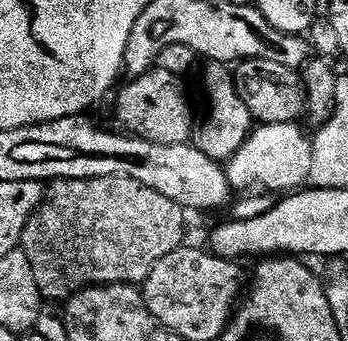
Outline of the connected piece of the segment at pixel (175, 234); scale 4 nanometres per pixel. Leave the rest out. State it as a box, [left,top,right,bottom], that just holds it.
[20,178,187,302]

